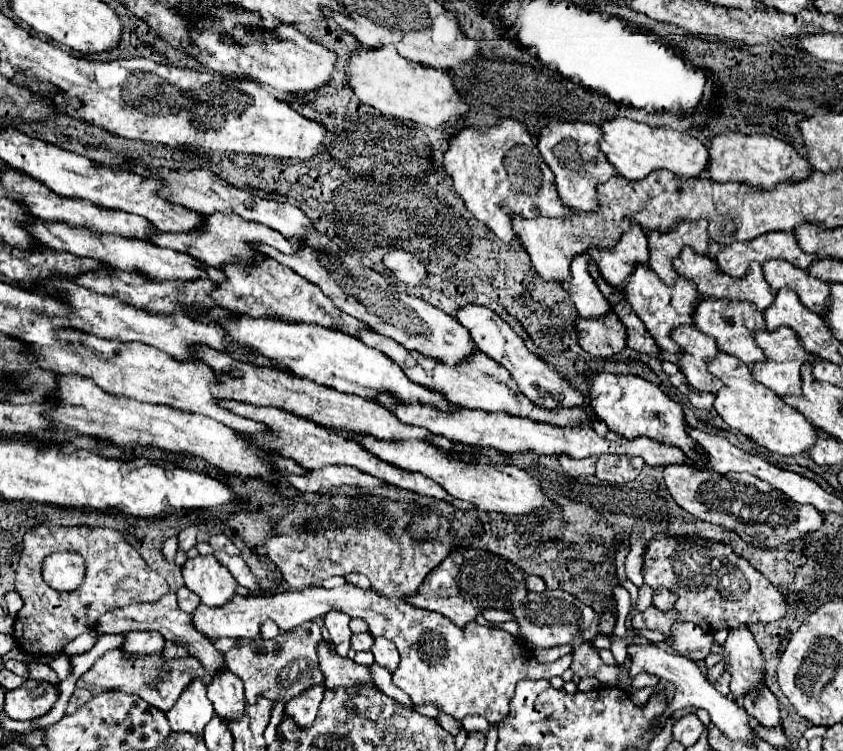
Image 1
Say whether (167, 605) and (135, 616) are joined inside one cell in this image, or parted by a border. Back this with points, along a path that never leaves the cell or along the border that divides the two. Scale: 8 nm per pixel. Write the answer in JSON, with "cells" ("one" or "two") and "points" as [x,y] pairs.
{"cells":"one","points":[[152,612]]}

